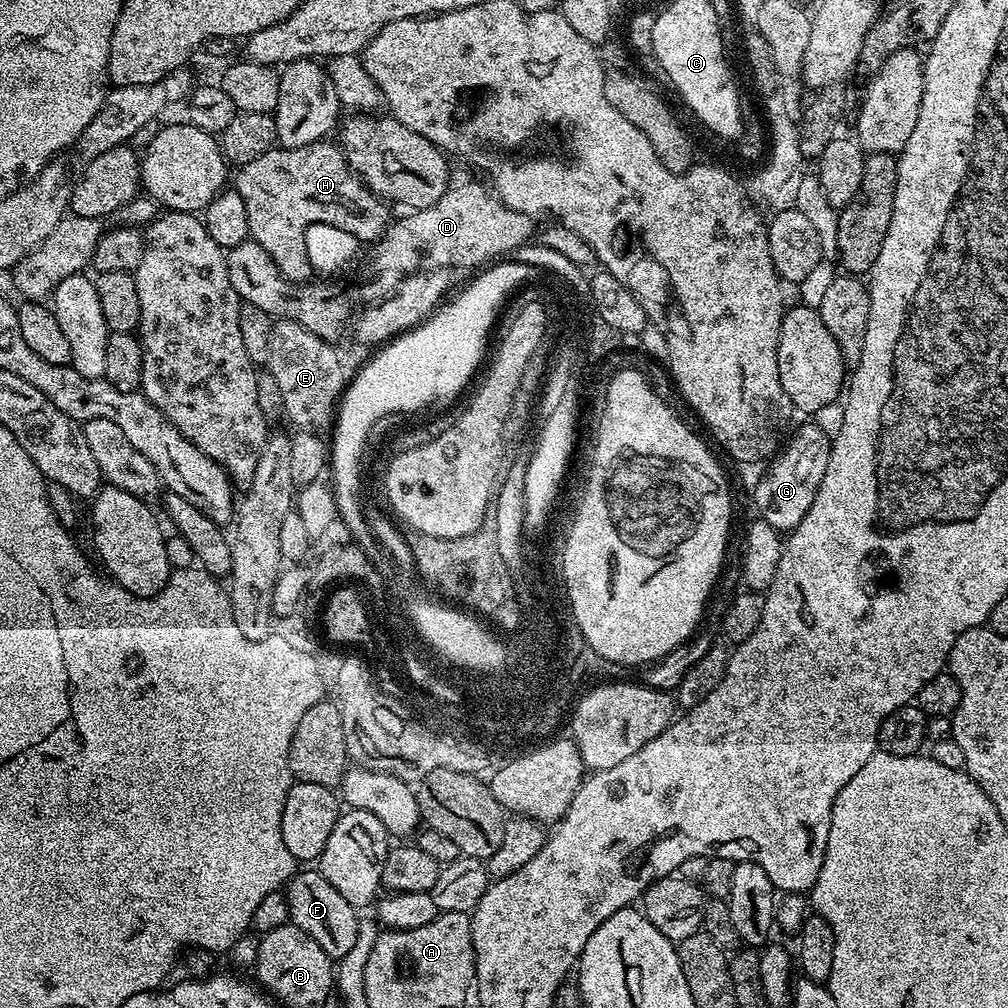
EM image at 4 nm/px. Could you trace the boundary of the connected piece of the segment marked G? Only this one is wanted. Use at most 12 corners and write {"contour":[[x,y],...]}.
{"contour":[[808,422],[787,437],[752,500],[781,534],[806,518],[831,439]]}

